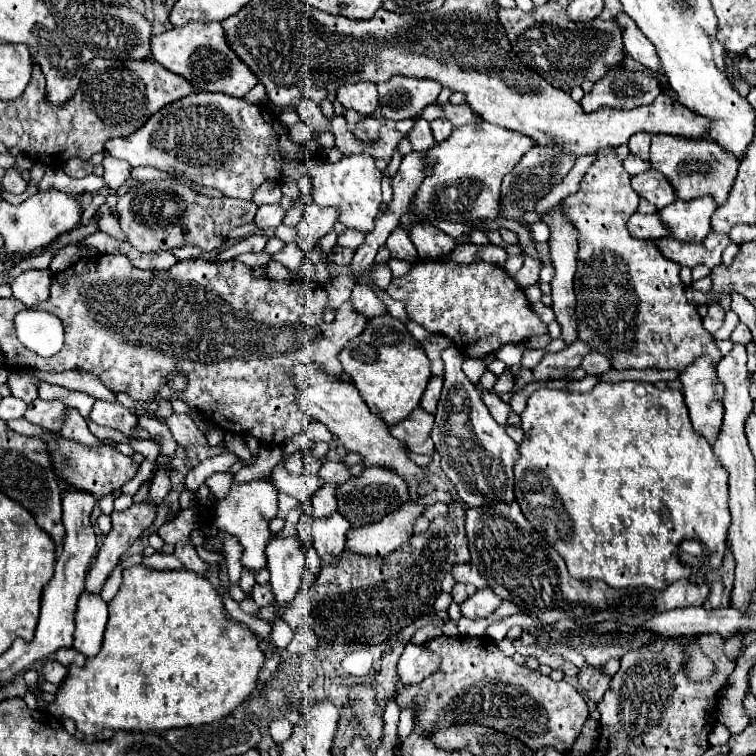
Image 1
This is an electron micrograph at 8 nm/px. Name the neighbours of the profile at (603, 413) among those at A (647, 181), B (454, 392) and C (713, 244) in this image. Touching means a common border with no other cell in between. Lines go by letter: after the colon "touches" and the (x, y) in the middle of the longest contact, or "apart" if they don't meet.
A: apart
B: touches (514, 474)
C: apart

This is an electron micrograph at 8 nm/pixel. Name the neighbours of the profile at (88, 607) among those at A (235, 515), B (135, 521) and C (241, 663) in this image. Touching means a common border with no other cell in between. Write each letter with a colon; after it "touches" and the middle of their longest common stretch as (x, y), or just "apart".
A: apart
B: touches (91, 593)
C: touches (104, 631)

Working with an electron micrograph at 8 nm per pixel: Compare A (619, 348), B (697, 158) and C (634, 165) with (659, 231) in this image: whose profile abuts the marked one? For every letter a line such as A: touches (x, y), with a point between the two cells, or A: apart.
A: touches (632, 234)
B: apart
C: apart

